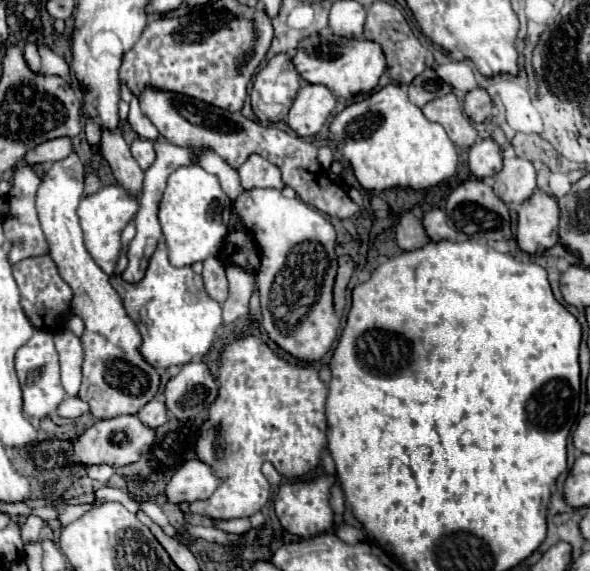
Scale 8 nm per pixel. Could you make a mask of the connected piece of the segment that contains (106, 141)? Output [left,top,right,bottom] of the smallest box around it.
[102,130,144,198]

